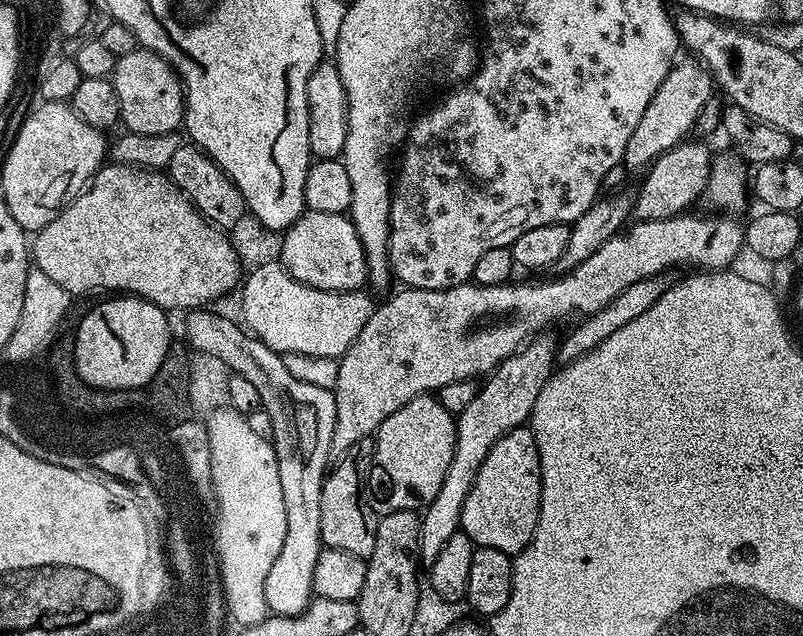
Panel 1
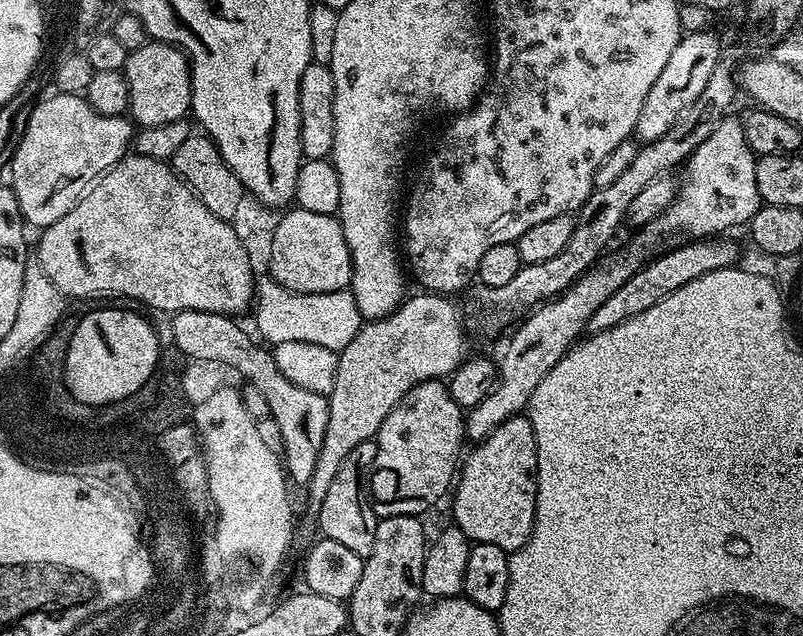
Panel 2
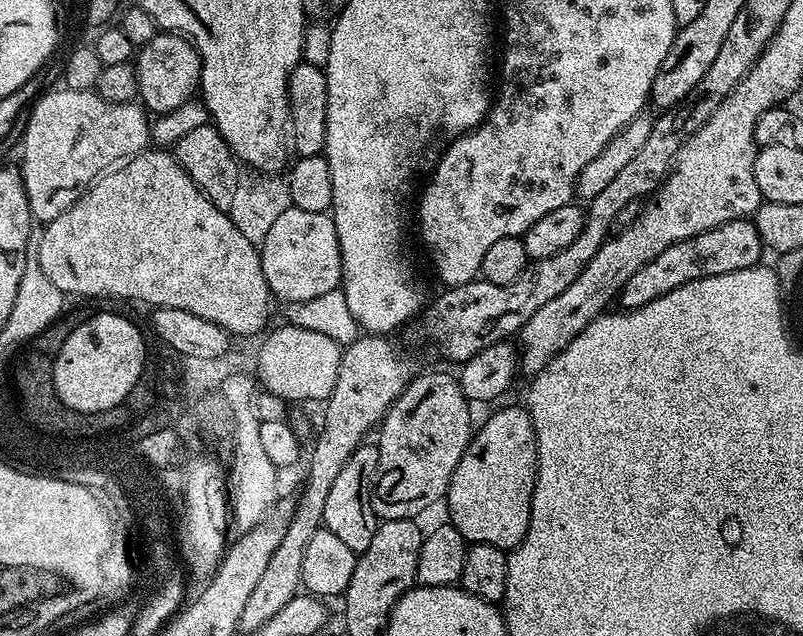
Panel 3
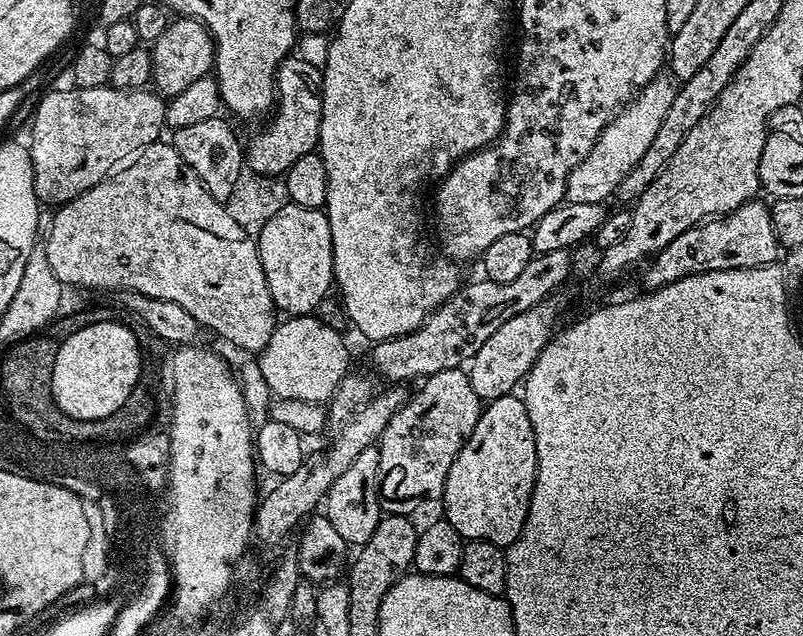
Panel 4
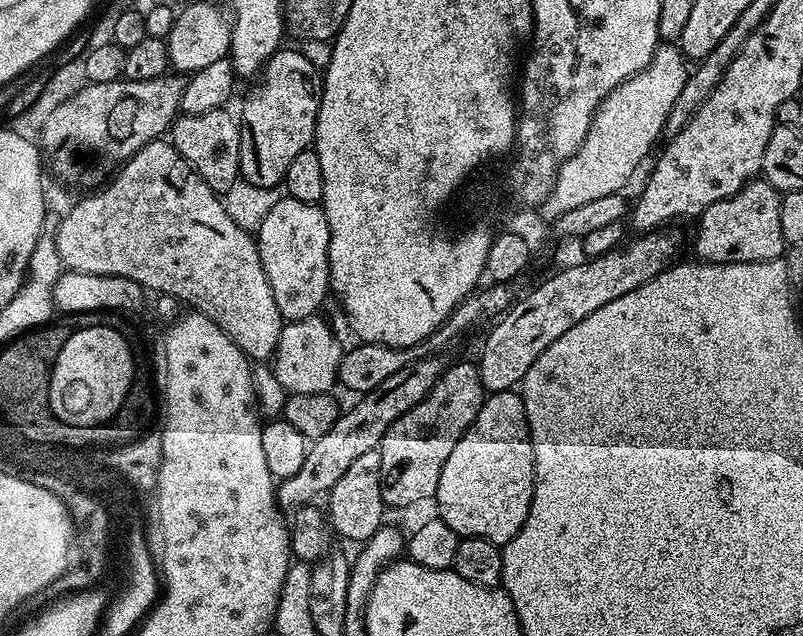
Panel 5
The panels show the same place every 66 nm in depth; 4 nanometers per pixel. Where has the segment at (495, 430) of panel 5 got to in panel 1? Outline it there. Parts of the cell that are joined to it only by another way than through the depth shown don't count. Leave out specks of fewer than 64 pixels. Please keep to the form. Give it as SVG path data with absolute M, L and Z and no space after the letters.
M521 426L510 430L486 454L486 462L478 470L474 478L474 486L470 486L470 494L466 494L466 502L462 502L462 518L459 531L466 533L473 544L482 548L502 550L509 554L521 552L534 538L534 530L538 526L538 510L542 494L542 470L536 439L531 427Z

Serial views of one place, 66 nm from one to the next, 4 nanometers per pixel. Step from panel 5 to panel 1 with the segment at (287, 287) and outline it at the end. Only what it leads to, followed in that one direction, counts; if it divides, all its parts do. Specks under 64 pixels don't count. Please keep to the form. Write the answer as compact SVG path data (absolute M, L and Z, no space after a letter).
M307 210L283 233L279 263L298 282L331 292L359 292L368 284L368 263L358 230L345 213L318 214Z

